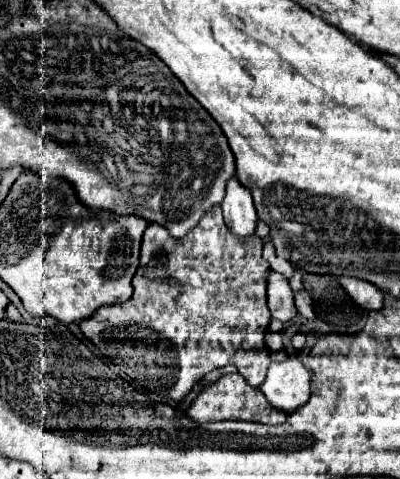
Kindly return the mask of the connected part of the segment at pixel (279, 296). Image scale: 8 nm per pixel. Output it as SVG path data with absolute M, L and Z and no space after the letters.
M269 271L267 277L267 305L273 319L279 319L283 323L297 317L297 309L293 303L293 291L289 287L289 281L275 271Z

